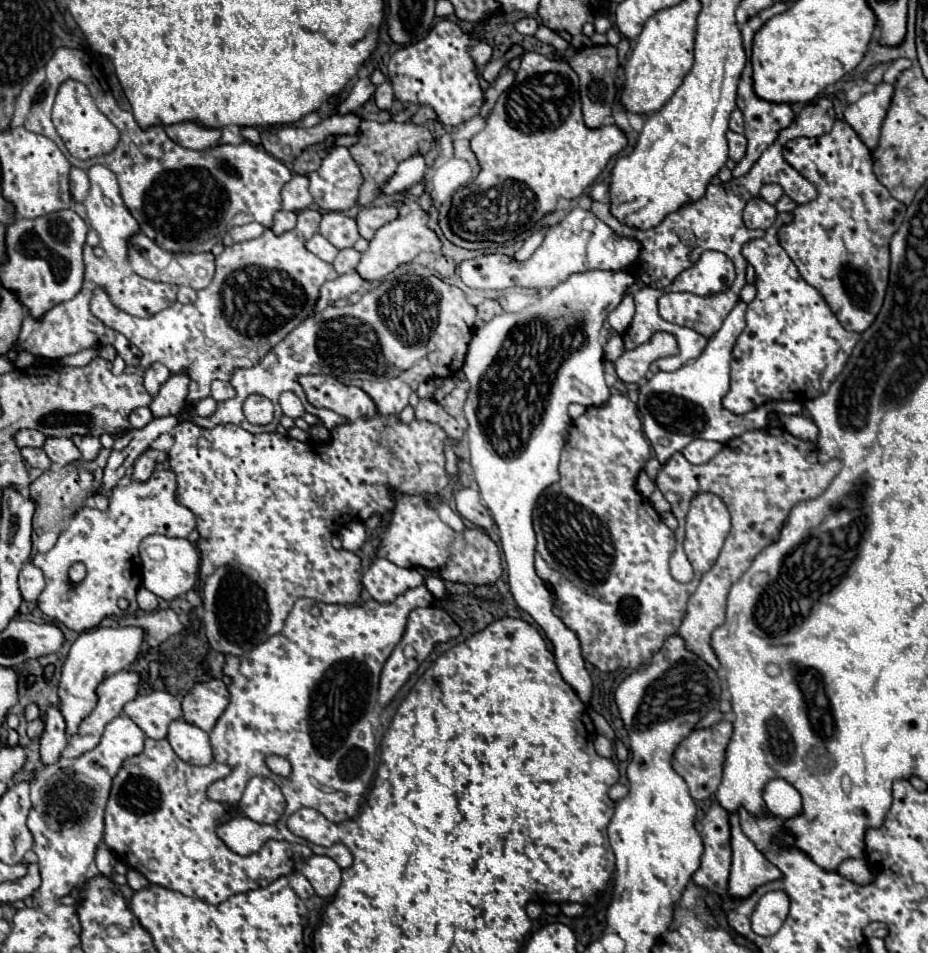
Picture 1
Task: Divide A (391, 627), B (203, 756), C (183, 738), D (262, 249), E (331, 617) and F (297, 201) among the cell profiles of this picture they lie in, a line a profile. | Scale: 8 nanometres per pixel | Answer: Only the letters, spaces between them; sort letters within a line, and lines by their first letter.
A E
B C
D
F

